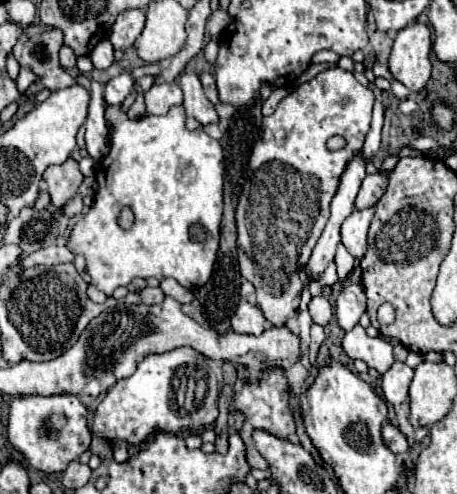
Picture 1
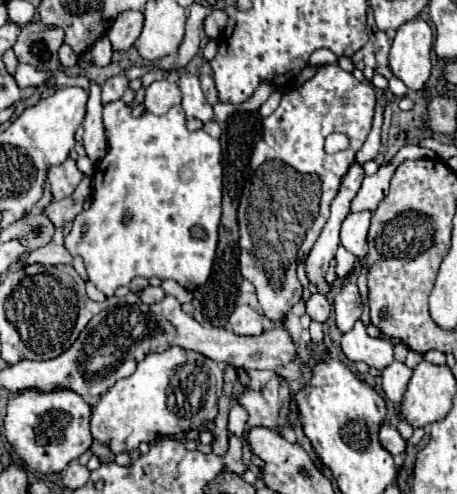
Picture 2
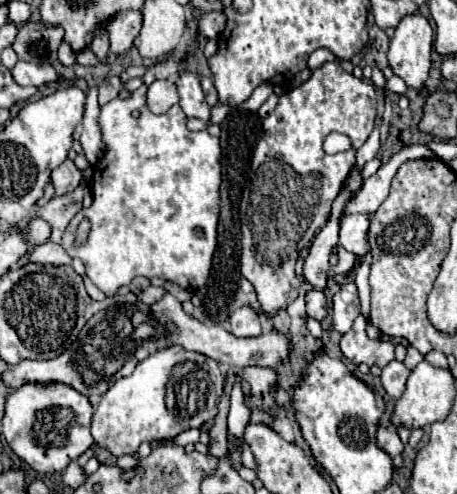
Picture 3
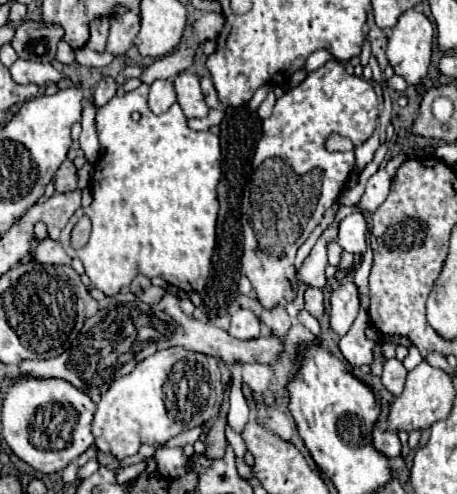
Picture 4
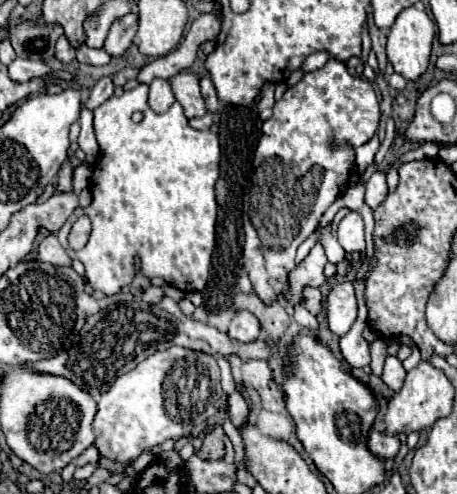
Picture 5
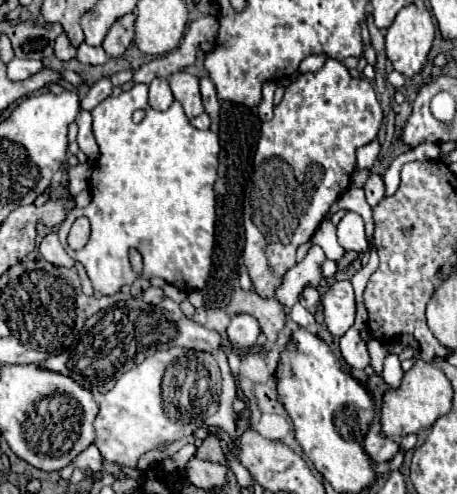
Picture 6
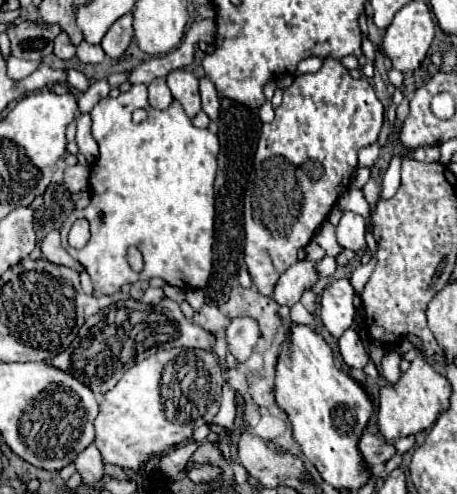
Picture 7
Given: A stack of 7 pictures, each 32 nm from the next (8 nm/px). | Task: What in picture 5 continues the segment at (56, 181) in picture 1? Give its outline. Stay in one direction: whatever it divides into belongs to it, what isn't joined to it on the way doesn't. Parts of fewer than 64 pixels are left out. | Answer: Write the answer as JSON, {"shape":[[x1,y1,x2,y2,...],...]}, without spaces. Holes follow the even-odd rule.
{"shape":[[66,160,62,164,62,168,58,170,58,184,56,184,58,192,70,192,72,190,72,172,74,172,74,166,70,164,70,160]]}

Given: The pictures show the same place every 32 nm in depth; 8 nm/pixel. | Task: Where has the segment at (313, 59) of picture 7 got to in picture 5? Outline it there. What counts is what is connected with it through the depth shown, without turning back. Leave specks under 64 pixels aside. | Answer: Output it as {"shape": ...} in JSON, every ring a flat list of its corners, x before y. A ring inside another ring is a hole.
{"shape":[[314,52,314,54,312,54,312,56,308,56,308,60,302,64,302,70,304,70,304,72,318,70,318,68,322,68,328,60,330,60,328,52]]}

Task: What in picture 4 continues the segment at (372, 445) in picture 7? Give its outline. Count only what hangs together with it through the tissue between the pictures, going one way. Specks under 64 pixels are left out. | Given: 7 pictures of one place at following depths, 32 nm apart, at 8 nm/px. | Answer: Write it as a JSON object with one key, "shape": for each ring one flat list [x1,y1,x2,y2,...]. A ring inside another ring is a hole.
{"shape":[[376,428,374,430,374,448,380,450,382,454,386,454,388,458,396,458,396,456,400,456,402,444,400,444,400,438,396,432]]}

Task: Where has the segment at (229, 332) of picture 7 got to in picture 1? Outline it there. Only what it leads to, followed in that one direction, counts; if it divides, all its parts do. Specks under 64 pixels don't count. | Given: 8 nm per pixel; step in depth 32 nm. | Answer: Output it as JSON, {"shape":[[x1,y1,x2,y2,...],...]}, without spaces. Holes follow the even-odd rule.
{"shape":[[242,302,232,316,232,330,238,334,262,334,264,322,266,318,256,304]]}

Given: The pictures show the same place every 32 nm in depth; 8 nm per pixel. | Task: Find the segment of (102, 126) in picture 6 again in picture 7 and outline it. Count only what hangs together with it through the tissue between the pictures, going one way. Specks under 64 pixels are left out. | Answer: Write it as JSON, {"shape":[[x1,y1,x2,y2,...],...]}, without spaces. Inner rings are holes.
{"shape":[[132,84,128,92,118,98,100,100,92,116,92,136,100,146,100,156,90,172,90,204,84,210,74,210,60,226,62,246,72,258,76,258,92,278,94,290,102,294,114,294,124,284,134,284,136,280,162,278,170,286,180,290,204,288,212,272,212,246,214,246,214,178,216,178,216,156,218,156,218,136,210,130,200,130,192,126,192,120,184,114,180,102,172,102,168,110,154,110,148,106,146,86],[136,108,146,108,148,118,140,124,132,122,132,112],[76,218,86,218,90,222,90,240,82,250,68,246,66,236],[136,246,144,256,144,270,132,272,126,260,126,250]]}

